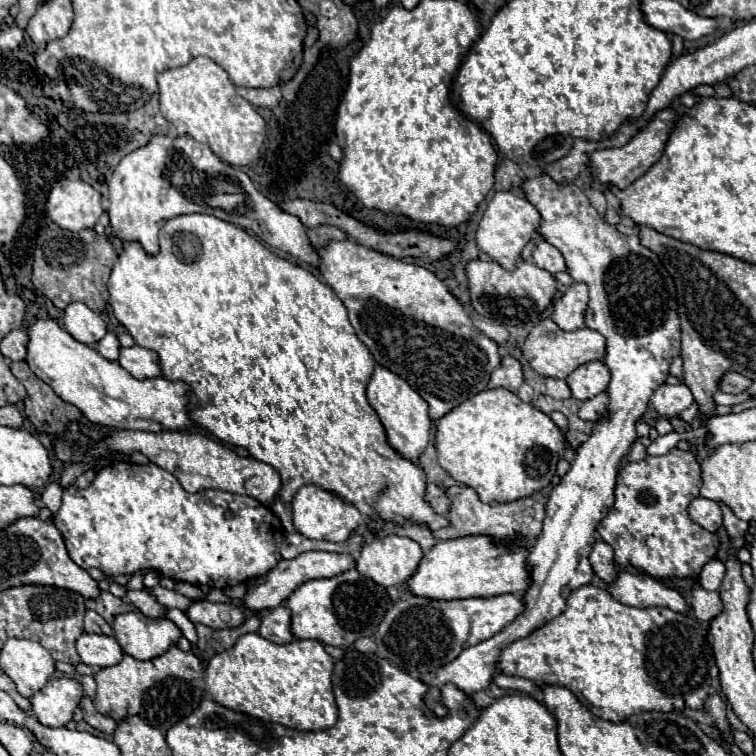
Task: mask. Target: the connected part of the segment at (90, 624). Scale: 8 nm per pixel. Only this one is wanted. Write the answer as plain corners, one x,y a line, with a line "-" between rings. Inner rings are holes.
86,611
86,617
84,617
84,631
86,633
104,633
102,625
104,625
102,617
96,611

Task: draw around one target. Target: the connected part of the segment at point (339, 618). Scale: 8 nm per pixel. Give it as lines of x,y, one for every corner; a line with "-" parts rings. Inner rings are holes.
356,569
344,571
332,579
312,579
298,587
286,605
292,611
292,633
298,639
316,639
324,645
350,647
360,637
372,637
378,623
392,607
386,587
360,575

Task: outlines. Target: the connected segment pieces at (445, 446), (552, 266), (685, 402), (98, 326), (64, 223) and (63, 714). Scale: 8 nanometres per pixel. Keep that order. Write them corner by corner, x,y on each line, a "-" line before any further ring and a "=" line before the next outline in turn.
486,389
460,403
438,421
434,447
438,451
438,463
456,481
472,487
484,503
504,503
530,497
534,491
542,491
546,485
550,485
556,473
556,463
564,457
566,443
562,431
552,423
548,415
524,403
512,391
=
548,241
536,243
532,257
534,257
534,263
536,263
540,269
550,271
552,275
558,273
558,271
566,271
566,261
564,261
562,253
560,253
554,245
550,245
=
664,383
662,387
658,387
652,395
652,405
654,409
664,415
664,417
678,417
684,409
688,409
690,405
694,403
694,397
692,397
692,391
684,385
684,383
678,383
678,385
668,385
=
70,303
64,309
64,327
74,339
86,345
96,345
106,335
106,325
100,315
84,303
=
82,179
58,181
46,201
48,217
68,231
94,227
104,213
102,195
=
60,677
52,679
44,691
38,691
32,701
32,713
40,723
48,727
64,727
84,697
84,687
76,681
76,677

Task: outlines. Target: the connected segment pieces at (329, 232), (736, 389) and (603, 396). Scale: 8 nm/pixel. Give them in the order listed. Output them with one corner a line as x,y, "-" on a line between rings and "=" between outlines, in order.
320,225
316,229
308,229
308,235
310,235
310,241
314,243
314,247
326,247
330,241
342,241
342,239
348,239
348,235
336,227
330,227
330,225
=
726,373
722,377
722,383
720,383
720,391
724,393
742,393
746,391
748,387
752,385
752,381
744,375
738,375
738,373
=
600,393
600,395
584,401
578,415
586,421
600,421
606,415
606,409
608,409
608,393

